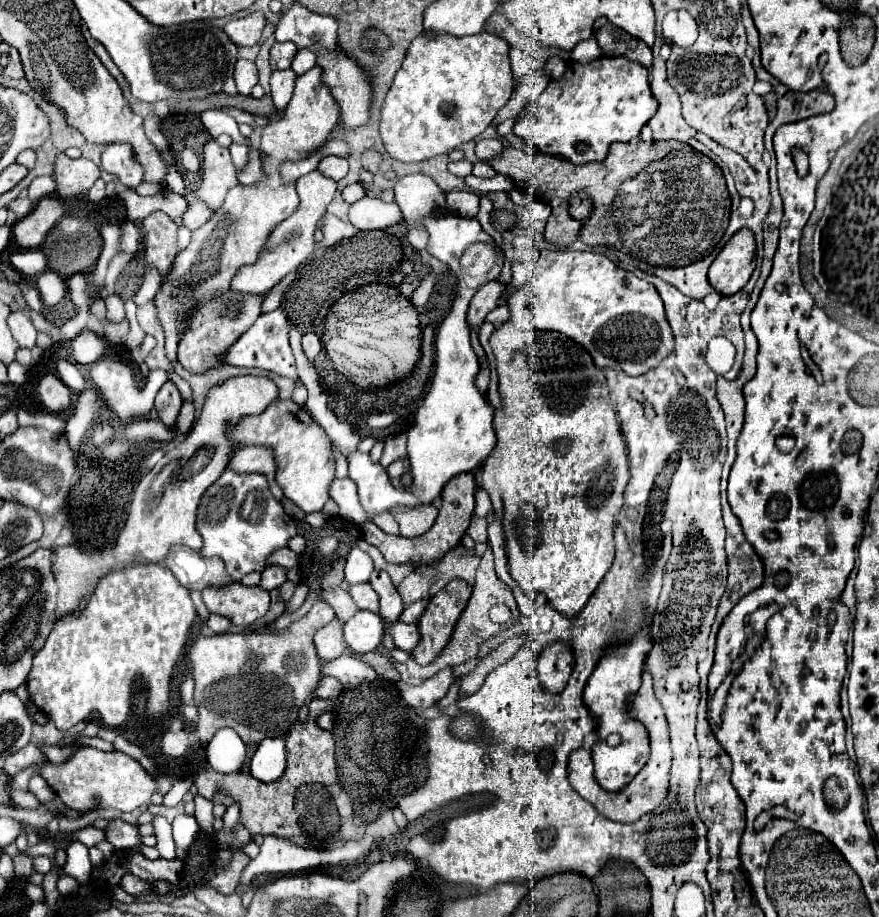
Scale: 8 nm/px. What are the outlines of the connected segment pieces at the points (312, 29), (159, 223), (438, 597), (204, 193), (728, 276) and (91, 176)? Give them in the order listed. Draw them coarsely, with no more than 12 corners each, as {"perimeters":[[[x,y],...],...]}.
{"perimeters":[[[295,4],[275,38],[297,50],[335,48],[337,20]],[[163,212],[142,220],[145,260],[167,274],[177,224]],[[451,580],[431,596],[411,652],[429,664],[443,650],[471,586]],[[203,148],[197,198],[215,214],[239,186],[229,148]],[[735,232],[709,268],[721,294],[739,292],[755,270],[755,238]],[[65,154],[55,160],[59,198],[83,198],[98,166]]]}

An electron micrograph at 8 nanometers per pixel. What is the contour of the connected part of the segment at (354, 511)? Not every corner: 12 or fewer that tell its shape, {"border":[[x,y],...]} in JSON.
{"border":[[351,478],[331,484],[341,516],[355,524],[369,520],[361,512],[357,484]]}

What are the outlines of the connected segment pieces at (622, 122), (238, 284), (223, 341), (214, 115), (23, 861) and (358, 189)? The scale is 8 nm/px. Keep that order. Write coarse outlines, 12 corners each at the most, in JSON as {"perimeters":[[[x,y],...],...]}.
{"perimeters":[[[628,58],[567,62],[513,132],[599,162],[659,104]],[[317,170],[295,184],[299,210],[277,224],[231,290],[263,294],[305,262],[337,192]],[[225,292],[199,308],[179,364],[203,374],[259,318],[261,296]],[[223,110],[203,112],[201,122],[213,138],[229,134],[250,147],[237,122]],[[23,853],[13,857],[16,876],[31,875],[31,858]],[[358,183],[346,186],[343,199],[349,204],[364,196],[364,189]]]}

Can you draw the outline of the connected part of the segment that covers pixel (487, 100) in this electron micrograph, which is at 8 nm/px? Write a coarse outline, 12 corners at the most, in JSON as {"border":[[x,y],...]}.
{"border":[[495,34],[411,42],[381,108],[401,162],[447,154],[509,102]]}

